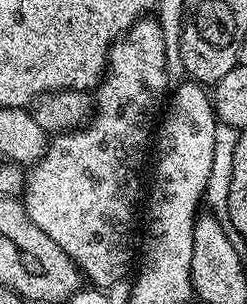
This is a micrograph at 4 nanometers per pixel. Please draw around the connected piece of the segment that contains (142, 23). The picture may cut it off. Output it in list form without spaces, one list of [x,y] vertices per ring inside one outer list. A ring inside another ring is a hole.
[[[146,16],[137,21],[120,38],[114,42],[113,47],[109,49],[109,64],[105,71],[104,78],[97,83],[95,87],[95,109],[88,122],[80,125],[75,130],[66,130],[58,133],[57,138],[48,143],[45,147],[44,156],[39,161],[32,163],[28,167],[27,173],[24,175],[23,185],[23,205],[27,216],[31,216],[31,220],[38,226],[43,228],[43,232],[47,232],[47,236],[51,236],[51,240],[55,240],[55,244],[59,244],[59,248],[63,248],[63,252],[67,252],[67,256],[71,256],[71,260],[77,267],[81,269],[82,275],[86,279],[89,278],[94,287],[110,288],[116,282],[121,282],[125,278],[125,273],[129,270],[129,257],[134,257],[135,246],[129,241],[133,238],[133,209],[137,206],[137,189],[141,186],[141,165],[145,162],[145,149],[150,149],[151,139],[155,134],[155,123],[159,118],[159,111],[163,106],[163,99],[166,97],[167,91],[171,86],[171,75],[169,69],[165,67],[167,64],[167,52],[163,44],[163,28],[157,22],[156,17]]]

